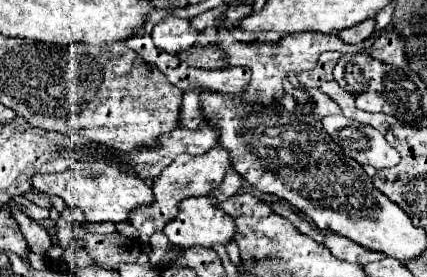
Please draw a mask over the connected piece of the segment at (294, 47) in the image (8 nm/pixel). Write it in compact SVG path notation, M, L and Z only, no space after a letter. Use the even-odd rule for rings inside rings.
M391 22L384 30L375 31L370 38L356 45L345 44L340 41L338 35L324 35L324 33L288 33L284 37L280 37L280 41L276 43L244 43L244 41L236 41L234 39L234 31L230 31L228 27L220 25L218 27L218 49L226 55L226 63L232 65L248 65L252 69L252 79L248 83L248 87L240 93L240 97L246 103L258 103L264 107L278 107L278 103L274 101L276 95L284 95L284 83L288 73L304 73L304 71L312 71L318 63L320 53L324 51L337 51L342 54L354 54L362 49L369 50L374 41L386 31L392 31L394 25Z

